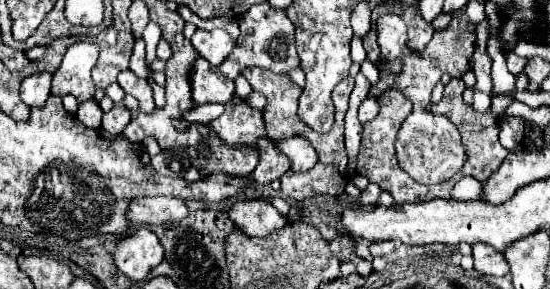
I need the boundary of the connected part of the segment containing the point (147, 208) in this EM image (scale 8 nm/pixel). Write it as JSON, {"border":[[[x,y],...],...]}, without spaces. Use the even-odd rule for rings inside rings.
{"border":[[[138,197],[132,199],[126,217],[132,225],[162,225],[166,221],[180,221],[188,213],[182,199],[174,197]]]}

